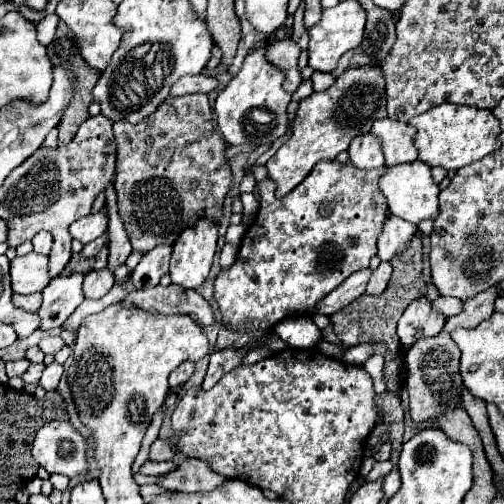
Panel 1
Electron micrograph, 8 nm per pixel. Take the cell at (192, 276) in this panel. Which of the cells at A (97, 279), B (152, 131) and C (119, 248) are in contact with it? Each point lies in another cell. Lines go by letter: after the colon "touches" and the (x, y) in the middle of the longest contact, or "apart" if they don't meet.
A: apart
B: touches (192, 223)
C: apart

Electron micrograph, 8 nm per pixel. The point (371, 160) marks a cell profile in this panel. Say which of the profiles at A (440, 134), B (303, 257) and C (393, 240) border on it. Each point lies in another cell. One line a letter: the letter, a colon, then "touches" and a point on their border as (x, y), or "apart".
A: apart
B: touches (365, 168)
C: apart

